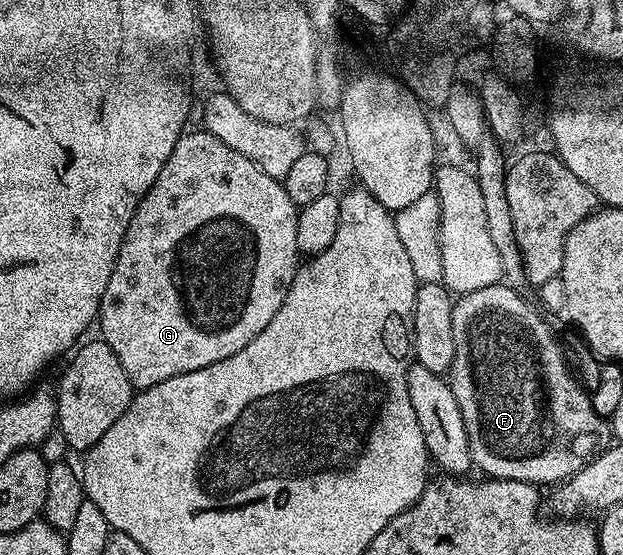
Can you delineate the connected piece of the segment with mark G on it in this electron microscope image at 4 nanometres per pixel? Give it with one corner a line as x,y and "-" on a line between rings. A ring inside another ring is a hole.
188,130
174,142
174,150
170,150
162,170
158,170
158,178
154,178
154,182
150,186
148,193
142,198
142,202
138,202
138,206
134,210
134,218
130,218
130,226
115,249
118,254
118,262
114,262
114,270
110,274
110,282
106,282
106,290
102,294
102,302
100,303
100,315
98,317
99,335
108,343
110,350
114,350
114,354
118,354
118,362
122,362
122,370
126,370
126,378
130,378
133,389
143,390
150,386
158,386
158,382
166,382
166,378
178,378
178,374
190,374
190,370
202,370
214,362
222,362
222,358
230,358
230,354
238,354
238,350
242,350
242,346
246,346
255,336
262,334
262,330
266,330
270,318
274,318
274,314
278,314
278,310
282,306
282,302
292,285
292,279
296,277
298,267
298,253
296,251
296,239
298,238
297,211
297,204
290,202
290,194
286,194
281,181
270,178
270,174
266,174
266,170
262,170
254,162
250,162
250,158
238,154
238,150
230,150
230,146
226,146
226,142
218,142
218,138
214,138
214,134
203,130
197,130
197,132

